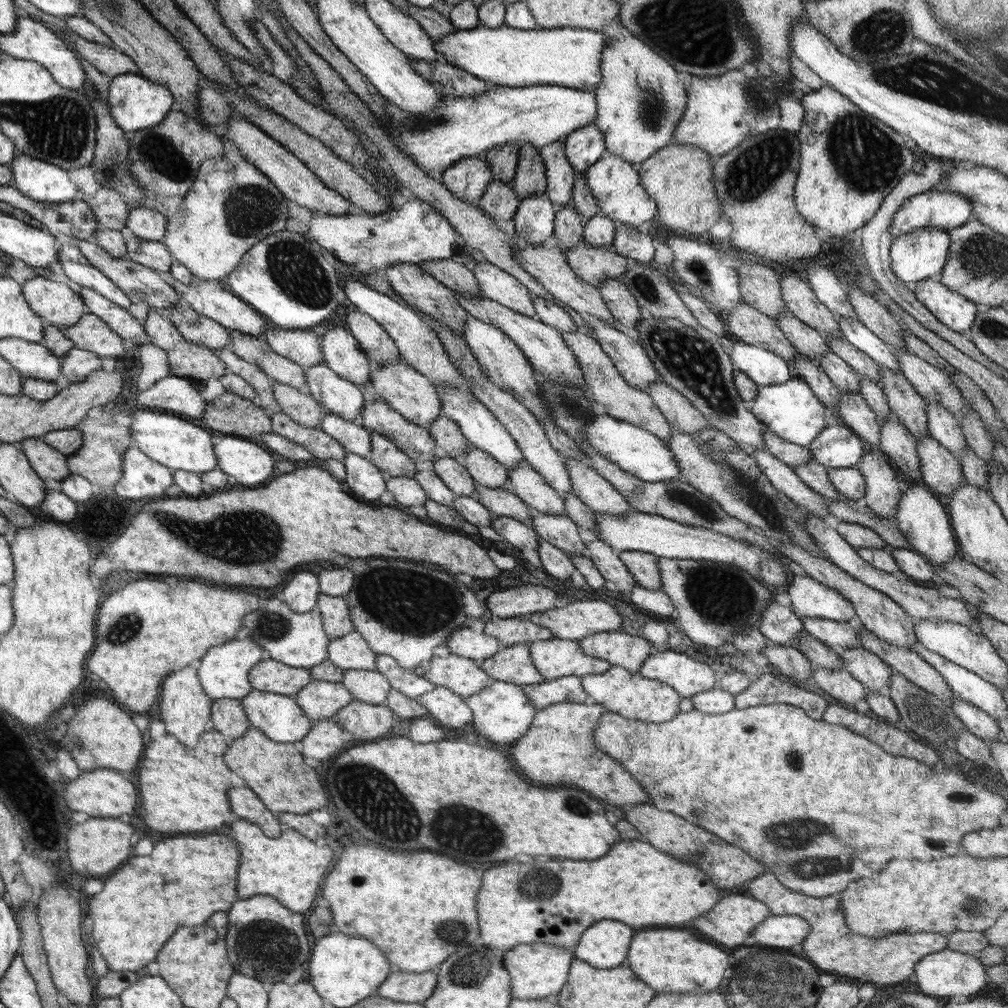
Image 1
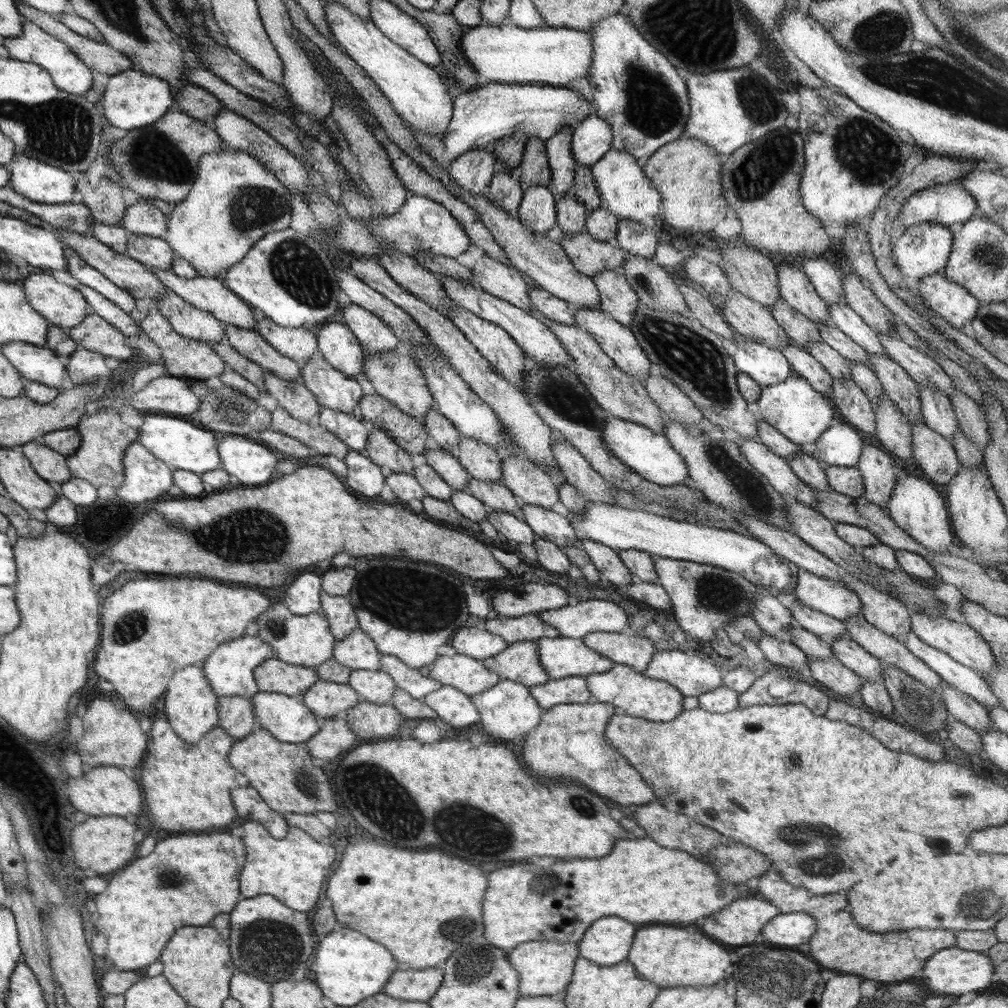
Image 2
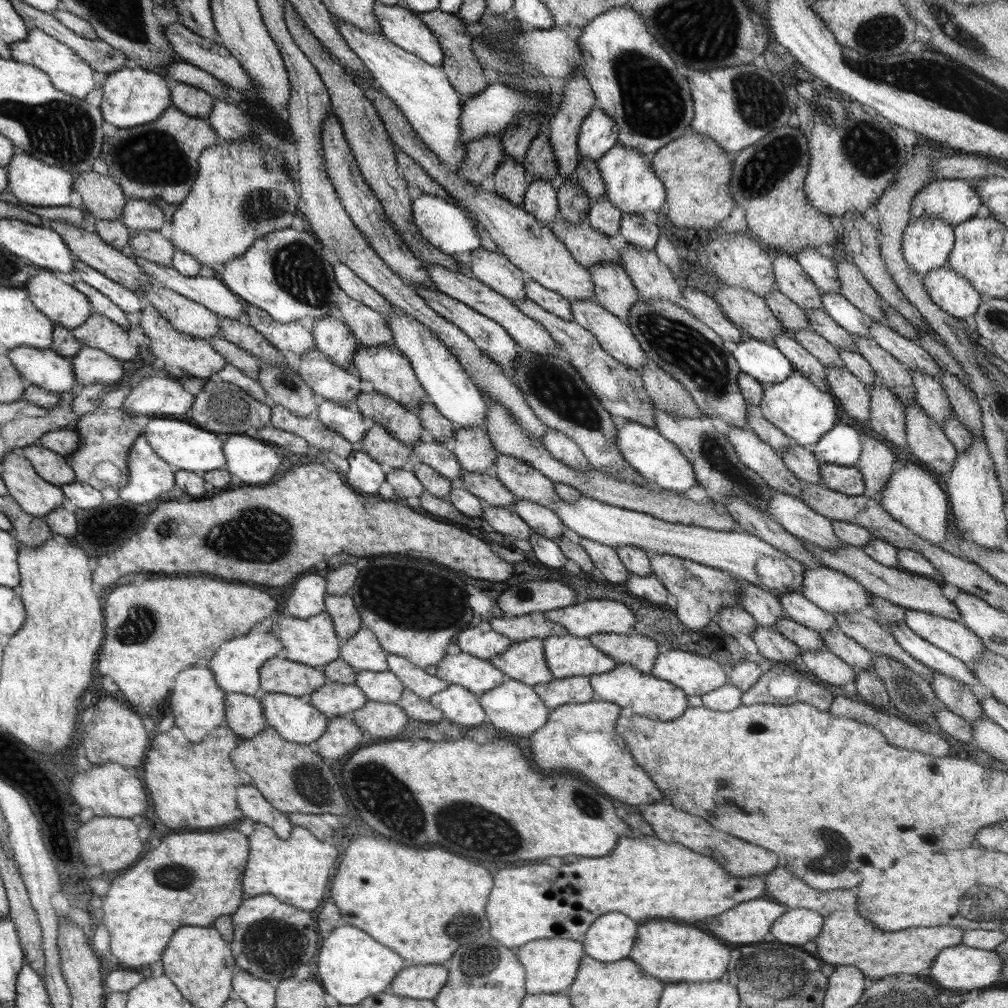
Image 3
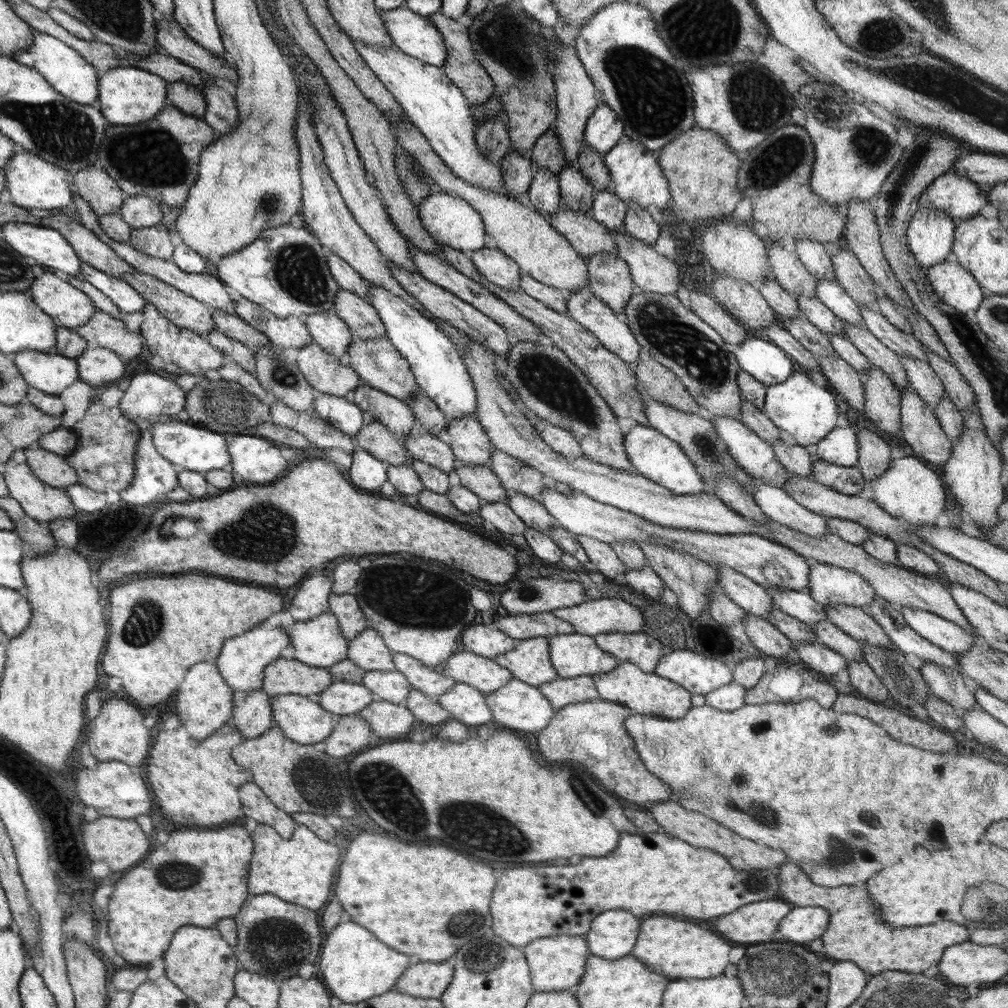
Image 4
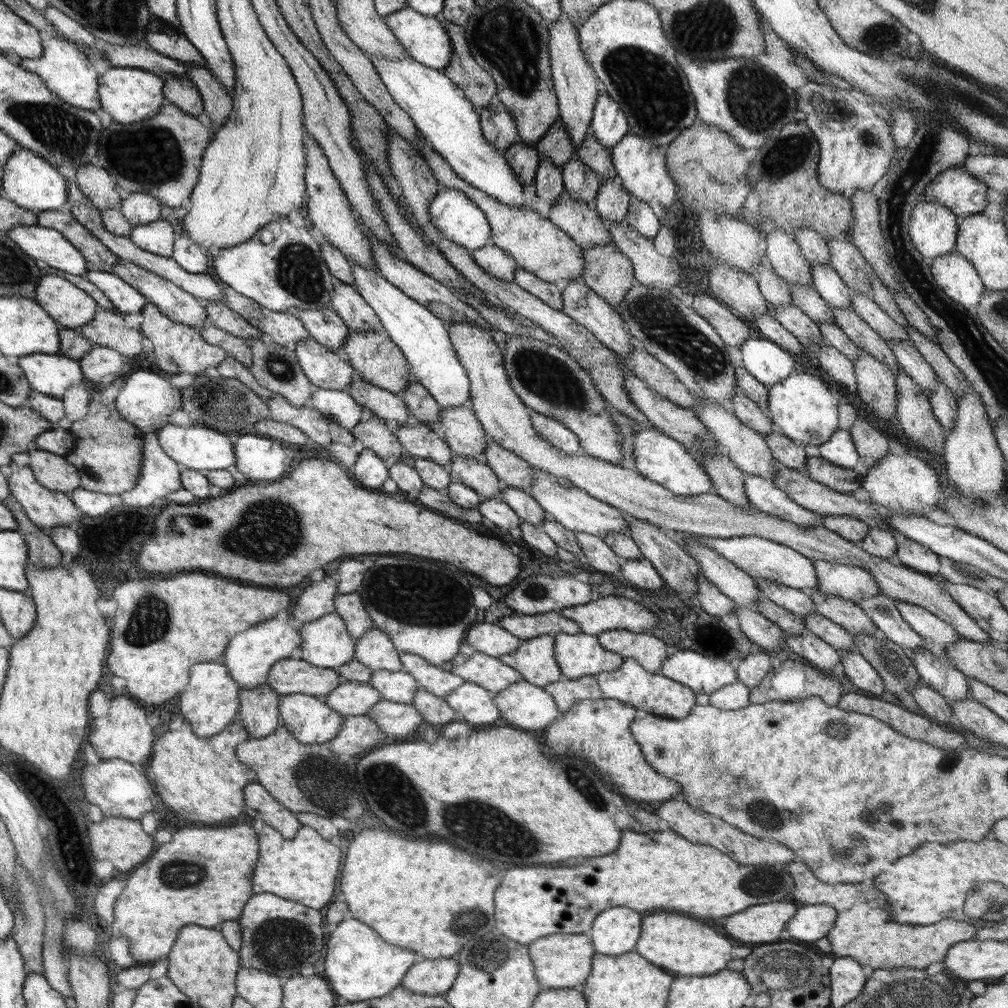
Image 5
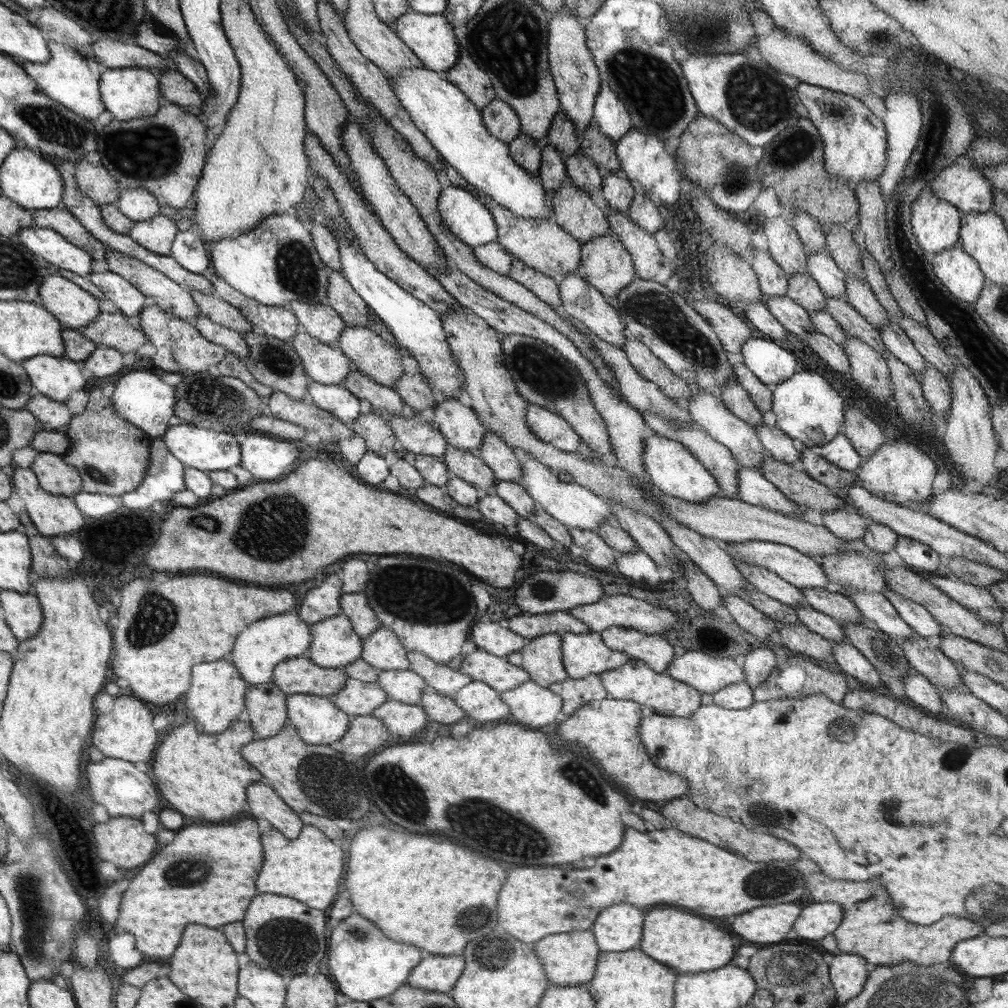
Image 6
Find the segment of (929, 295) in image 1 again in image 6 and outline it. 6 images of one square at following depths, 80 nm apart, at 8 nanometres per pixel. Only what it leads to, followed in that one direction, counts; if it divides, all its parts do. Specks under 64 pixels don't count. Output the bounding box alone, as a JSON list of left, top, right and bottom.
[931,244,988,302]

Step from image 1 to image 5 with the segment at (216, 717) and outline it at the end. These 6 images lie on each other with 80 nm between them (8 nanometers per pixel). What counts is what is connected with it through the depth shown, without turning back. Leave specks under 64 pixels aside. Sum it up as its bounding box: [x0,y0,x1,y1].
[236,683,282,738]

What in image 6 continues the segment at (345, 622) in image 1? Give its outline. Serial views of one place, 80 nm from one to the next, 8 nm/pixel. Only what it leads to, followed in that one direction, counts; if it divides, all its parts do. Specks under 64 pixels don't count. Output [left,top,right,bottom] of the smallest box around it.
[342,592,382,639]

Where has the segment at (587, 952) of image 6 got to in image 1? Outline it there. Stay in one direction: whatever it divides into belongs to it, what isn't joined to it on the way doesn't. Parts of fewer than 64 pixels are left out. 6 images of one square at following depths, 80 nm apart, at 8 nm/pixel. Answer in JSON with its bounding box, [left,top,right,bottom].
[503,943,575,1001]

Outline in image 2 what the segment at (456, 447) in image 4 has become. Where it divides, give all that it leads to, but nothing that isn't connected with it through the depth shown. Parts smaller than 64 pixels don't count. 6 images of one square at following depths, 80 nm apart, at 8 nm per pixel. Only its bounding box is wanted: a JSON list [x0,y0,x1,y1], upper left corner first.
[457,436,503,483]

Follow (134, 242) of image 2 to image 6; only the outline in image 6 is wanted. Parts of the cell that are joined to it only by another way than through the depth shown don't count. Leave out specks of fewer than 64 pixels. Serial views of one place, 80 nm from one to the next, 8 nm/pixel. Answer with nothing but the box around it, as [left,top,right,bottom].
[130,214,178,257]

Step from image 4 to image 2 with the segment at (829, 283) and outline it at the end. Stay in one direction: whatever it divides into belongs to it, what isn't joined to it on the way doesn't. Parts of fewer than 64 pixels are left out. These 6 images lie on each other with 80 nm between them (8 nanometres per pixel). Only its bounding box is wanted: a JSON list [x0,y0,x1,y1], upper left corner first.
[828,303,887,356]

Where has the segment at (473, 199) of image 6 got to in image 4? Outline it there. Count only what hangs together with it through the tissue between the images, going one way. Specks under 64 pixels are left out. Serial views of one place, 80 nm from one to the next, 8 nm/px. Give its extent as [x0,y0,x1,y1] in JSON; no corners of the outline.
[417,191,486,250]

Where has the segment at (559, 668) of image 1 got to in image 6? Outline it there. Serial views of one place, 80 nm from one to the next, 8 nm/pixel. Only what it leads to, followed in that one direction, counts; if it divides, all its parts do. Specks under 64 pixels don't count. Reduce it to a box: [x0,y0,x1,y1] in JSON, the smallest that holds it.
[562,633,631,680]

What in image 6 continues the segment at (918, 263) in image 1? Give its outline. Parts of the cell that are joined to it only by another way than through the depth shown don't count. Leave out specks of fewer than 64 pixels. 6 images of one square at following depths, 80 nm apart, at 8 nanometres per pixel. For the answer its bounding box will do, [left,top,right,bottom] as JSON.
[911,183,961,252]

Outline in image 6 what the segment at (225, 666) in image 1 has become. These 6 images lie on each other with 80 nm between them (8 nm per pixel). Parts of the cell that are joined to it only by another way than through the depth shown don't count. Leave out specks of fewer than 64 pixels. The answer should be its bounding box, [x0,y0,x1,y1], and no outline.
[228,611,313,688]

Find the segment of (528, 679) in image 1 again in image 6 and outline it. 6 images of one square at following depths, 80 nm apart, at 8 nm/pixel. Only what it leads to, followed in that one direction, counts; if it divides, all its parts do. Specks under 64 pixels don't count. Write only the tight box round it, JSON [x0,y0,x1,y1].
[505,633,569,687]

